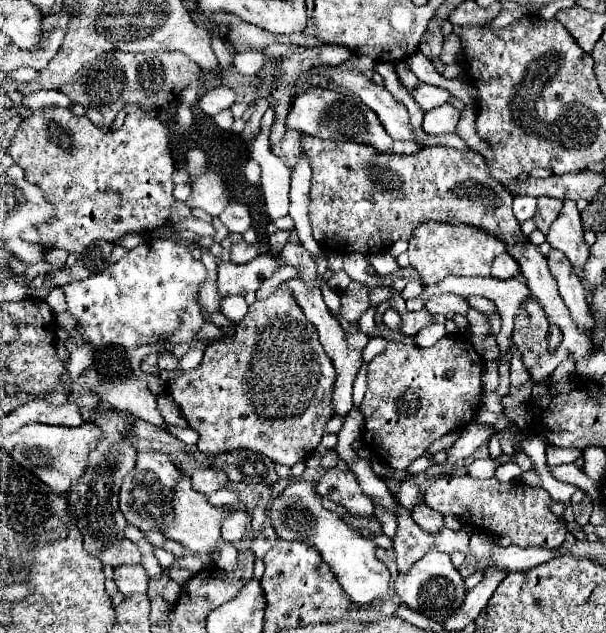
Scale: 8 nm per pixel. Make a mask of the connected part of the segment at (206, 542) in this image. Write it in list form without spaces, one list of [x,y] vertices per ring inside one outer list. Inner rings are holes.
[[[181,475],[179,485],[175,487],[175,499],[173,499],[173,509],[175,509],[175,521],[171,523],[169,529],[163,531],[163,535],[171,541],[177,541],[181,545],[185,545],[187,549],[195,551],[195,553],[211,553],[217,547],[217,541],[221,539],[221,523],[233,513],[231,507],[215,507],[207,501],[207,497],[203,493],[193,491],[191,481],[187,475]]]

